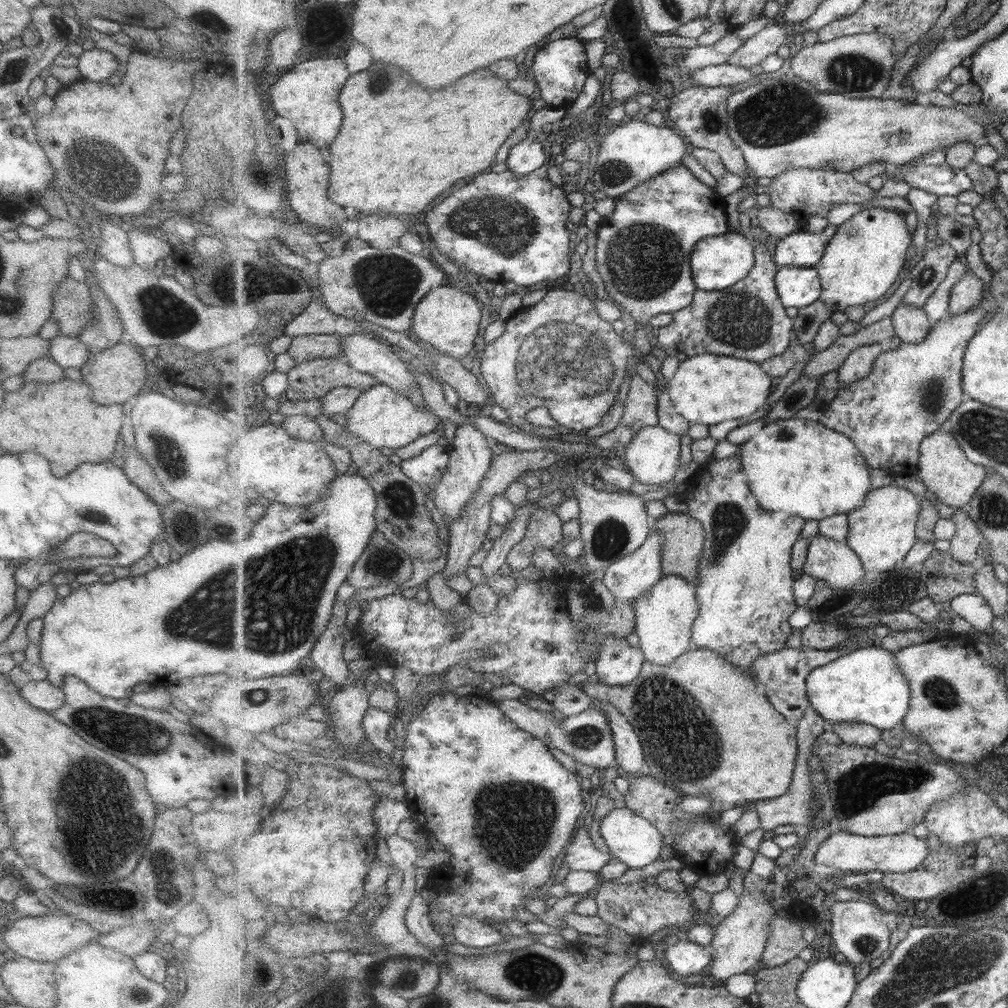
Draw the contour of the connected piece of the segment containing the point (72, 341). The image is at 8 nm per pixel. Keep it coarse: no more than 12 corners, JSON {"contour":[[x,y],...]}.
{"contour":[[57,335],[48,355],[62,368],[80,368],[89,351],[78,337]]}

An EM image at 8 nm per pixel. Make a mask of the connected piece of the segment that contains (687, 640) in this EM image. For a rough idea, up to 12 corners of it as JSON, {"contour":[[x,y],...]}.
{"contour":[[664,575],[634,598],[646,661],[694,648],[697,586]]}

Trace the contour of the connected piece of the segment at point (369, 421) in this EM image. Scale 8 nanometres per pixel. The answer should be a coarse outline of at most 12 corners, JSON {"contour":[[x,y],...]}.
{"contour":[[379,383],[348,411],[347,430],[396,449],[435,432],[429,406]]}

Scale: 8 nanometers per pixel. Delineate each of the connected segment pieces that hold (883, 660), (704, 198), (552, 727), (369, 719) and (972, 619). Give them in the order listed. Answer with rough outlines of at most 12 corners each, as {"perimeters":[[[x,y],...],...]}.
{"perimeters":[[[871,646],[815,668],[810,707],[830,724],[904,722],[911,685]],[[681,163],[616,199],[597,272],[648,355],[698,286],[692,252],[730,231]],[[495,701],[519,728],[574,761],[616,767],[608,718],[591,706],[565,718]],[[371,707],[363,719],[366,735],[384,755],[398,753],[387,739],[395,713]],[[960,594],[952,610],[977,631],[991,632],[995,614],[984,596]]]}

